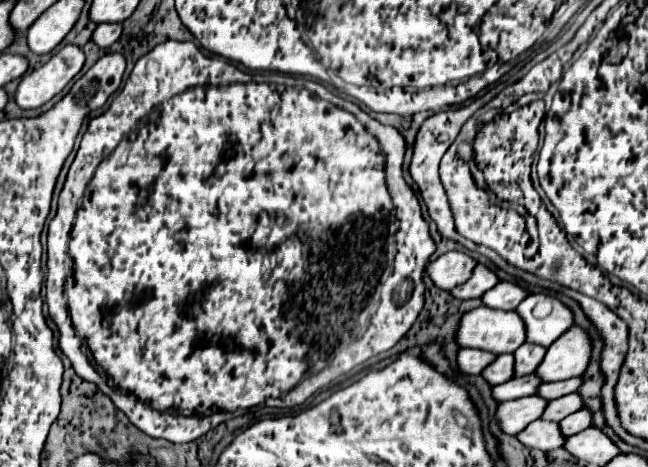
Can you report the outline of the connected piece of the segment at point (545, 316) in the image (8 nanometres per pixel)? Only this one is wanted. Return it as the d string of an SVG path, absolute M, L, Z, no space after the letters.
M544 293L526 297L516 307L516 313L520 313L526 325L526 341L534 345L548 347L560 337L560 333L572 327L572 311Z

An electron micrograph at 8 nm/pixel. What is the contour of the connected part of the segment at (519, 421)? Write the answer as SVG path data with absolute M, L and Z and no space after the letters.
M536 395L514 399L514 401L502 401L496 409L494 419L504 433L516 435L528 423L532 423L540 417L540 413L544 411L544 405L546 405L546 401Z

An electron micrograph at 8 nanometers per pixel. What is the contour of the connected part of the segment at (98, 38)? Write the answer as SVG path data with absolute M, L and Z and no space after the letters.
M102 23L102 25L98 25L94 29L90 41L94 45L106 49L106 47L110 47L120 37L120 33L122 33L122 25L120 23Z

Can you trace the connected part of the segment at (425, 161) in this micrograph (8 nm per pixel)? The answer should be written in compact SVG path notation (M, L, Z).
M505 82L495 85L482 97L476 97L476 99L474 99L470 105L466 105L466 107L460 107L460 109L444 109L444 111L438 111L438 113L430 115L430 117L428 117L428 119L420 125L420 129L418 129L418 133L416 133L414 153L412 153L412 161L410 161L410 177L412 177L412 179L414 179L414 183L418 185L420 195L422 195L422 199L424 199L426 207L428 207L428 215L430 215L430 219L436 223L438 233L440 233L442 237L448 237L448 239L452 239L452 241L456 241L456 243L464 245L464 247L466 247L466 249L470 249L470 251L476 251L476 253L484 255L484 257L486 257L486 259L490 259L492 263L496 263L496 261L500 259L496 253L492 253L492 249L484 249L482 245L476 245L476 243L472 243L472 241L468 241L468 239L464 239L464 237L460 237L460 235L456 233L456 229L454 229L454 221L452 221L452 213L450 213L450 209L448 209L448 199L446 199L444 187L440 185L440 177L438 177L438 163L440 163L442 155L446 153L446 149L448 149L448 147L452 145L452 141L456 139L456 135L458 135L460 127L462 127L462 125L464 125L464 123L466 123L466 121L474 115L474 111L476 111L476 109L480 109L484 103L488 103L500 91L502 91L501 88L504 89L507 85L508 84Z

